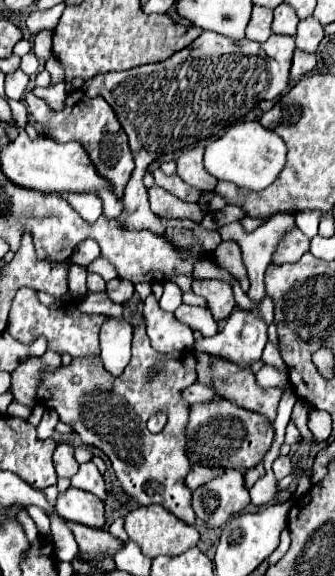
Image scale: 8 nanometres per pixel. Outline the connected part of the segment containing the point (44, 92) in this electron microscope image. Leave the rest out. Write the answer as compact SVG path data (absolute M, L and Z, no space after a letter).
M59 81L59 83L55 83L55 85L49 85L49 87L45 87L45 89L35 89L35 95L39 95L39 97L43 97L45 101L49 101L49 105L53 107L53 109L61 109L63 107L63 101L65 101L65 81Z

